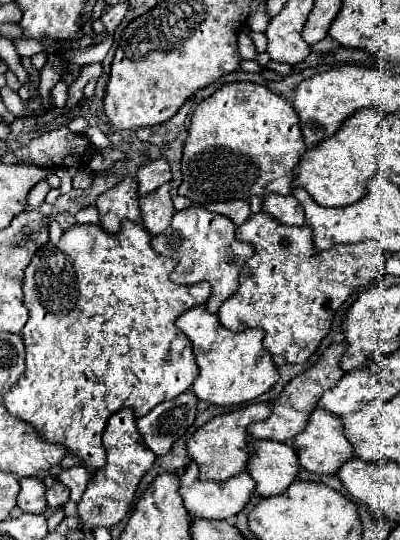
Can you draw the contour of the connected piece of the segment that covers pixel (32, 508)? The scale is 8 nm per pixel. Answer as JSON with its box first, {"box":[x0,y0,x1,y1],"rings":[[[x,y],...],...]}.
{"box":[18,478,46,514],"rings":[[[20,478],[20,494],[18,494],[18,506],[24,512],[32,514],[44,514],[46,510],[46,486],[40,478]]]}

